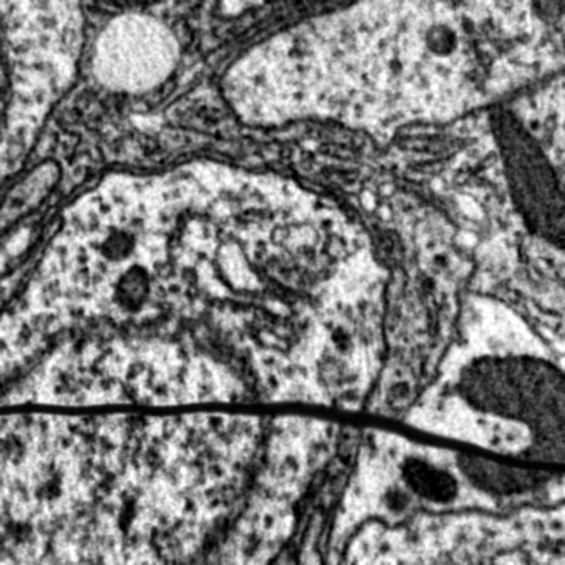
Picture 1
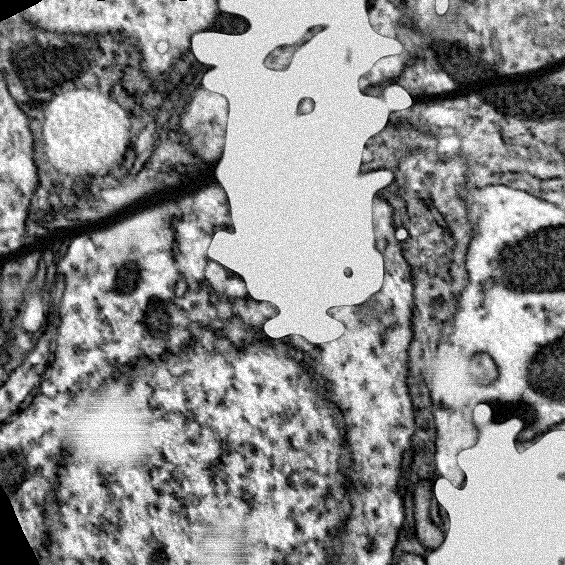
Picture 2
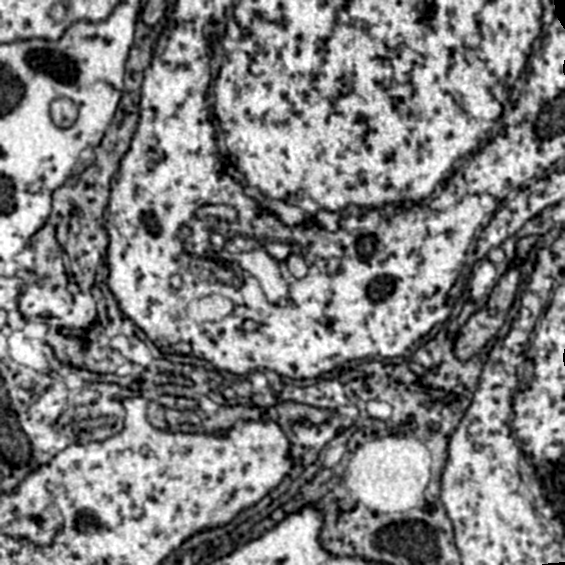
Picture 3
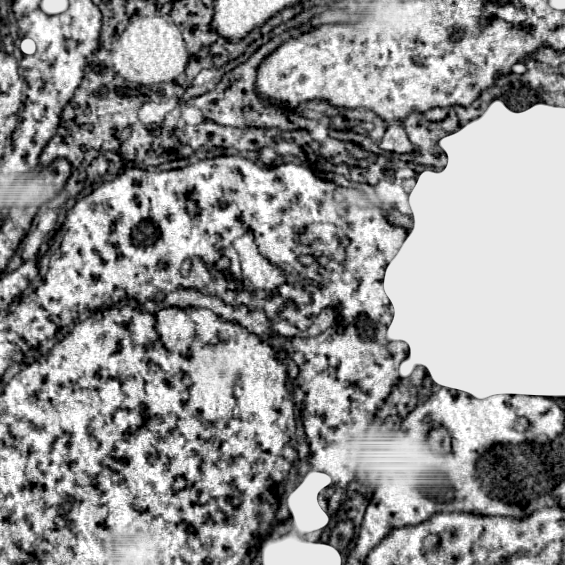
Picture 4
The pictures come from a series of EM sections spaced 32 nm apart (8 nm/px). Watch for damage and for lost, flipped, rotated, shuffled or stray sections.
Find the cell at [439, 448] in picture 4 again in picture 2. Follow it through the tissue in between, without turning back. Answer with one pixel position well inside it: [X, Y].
[484, 371]

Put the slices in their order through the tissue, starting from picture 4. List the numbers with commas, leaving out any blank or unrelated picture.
4, 3, 2, 1

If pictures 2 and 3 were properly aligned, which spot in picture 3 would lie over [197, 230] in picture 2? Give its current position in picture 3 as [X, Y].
[302, 307]

